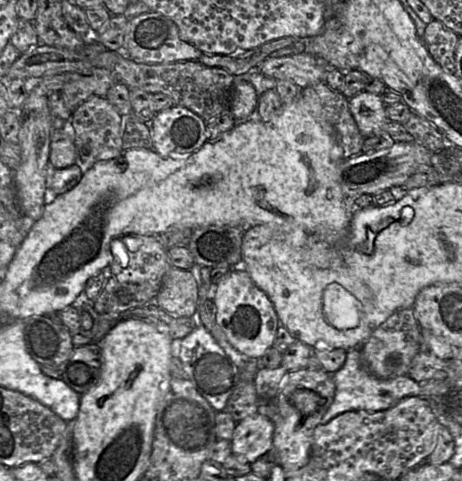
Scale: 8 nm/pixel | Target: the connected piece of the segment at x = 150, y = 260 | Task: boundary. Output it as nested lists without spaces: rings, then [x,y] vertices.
[[[126,235],[121,238],[125,245],[129,263],[122,267],[117,258],[113,258],[110,264],[112,274],[121,283],[141,283],[148,280],[161,281],[166,272],[172,268],[168,259],[168,249],[166,249],[158,237],[155,235]]]

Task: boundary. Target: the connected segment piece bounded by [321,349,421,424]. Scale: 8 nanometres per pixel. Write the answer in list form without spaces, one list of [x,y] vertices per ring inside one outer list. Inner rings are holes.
[[[350,349],[347,351],[346,361],[341,369],[333,373],[333,380],[335,383],[335,396],[332,404],[321,419],[322,424],[328,424],[346,412],[385,411],[403,399],[421,396],[420,384],[409,376],[399,376],[384,380],[372,375],[362,362],[359,349]]]

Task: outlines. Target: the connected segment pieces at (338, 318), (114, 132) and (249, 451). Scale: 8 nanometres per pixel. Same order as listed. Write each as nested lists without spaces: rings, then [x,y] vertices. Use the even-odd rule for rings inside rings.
[[[331,283],[325,288],[322,307],[327,322],[334,328],[352,329],[361,321],[359,301],[338,283]]]
[[[90,96],[82,102],[70,117],[74,129],[74,142],[78,153],[78,161],[83,172],[96,162],[107,161],[124,152],[122,141],[123,116],[107,100],[106,97]]]
[[[259,412],[237,422],[231,439],[232,454],[253,463],[273,450],[274,424]]]

